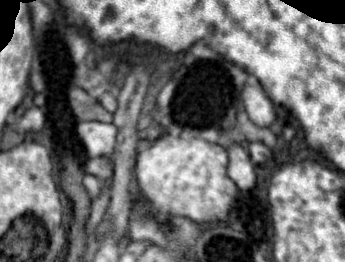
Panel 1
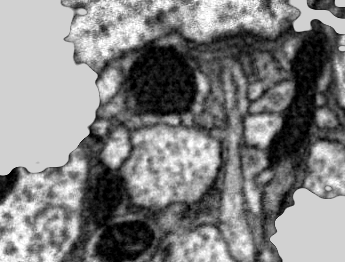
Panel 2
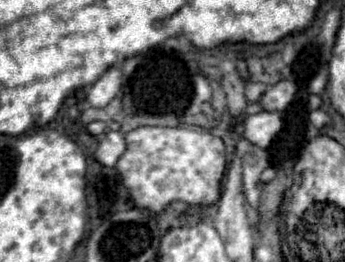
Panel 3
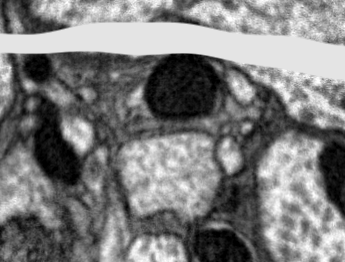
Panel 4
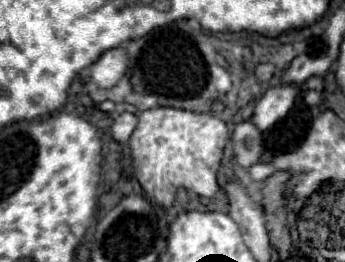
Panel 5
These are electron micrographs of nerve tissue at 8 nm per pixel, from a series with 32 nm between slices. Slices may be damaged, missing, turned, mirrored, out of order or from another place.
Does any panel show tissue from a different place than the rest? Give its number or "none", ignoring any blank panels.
none

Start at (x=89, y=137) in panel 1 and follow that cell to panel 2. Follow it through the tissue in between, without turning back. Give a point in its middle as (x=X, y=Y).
(x=260, y=129)

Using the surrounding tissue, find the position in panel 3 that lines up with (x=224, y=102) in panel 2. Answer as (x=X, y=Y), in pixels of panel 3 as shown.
(x=223, y=103)

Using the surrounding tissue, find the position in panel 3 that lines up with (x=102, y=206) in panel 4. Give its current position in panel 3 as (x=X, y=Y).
(x=246, y=193)

